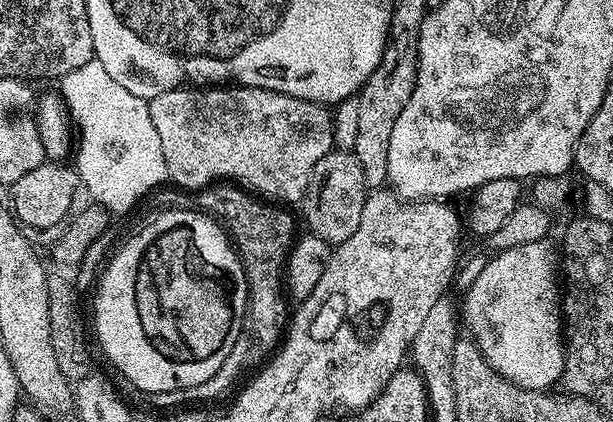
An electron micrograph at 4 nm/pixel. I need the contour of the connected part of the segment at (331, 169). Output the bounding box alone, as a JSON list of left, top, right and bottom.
[302,148,370,247]

